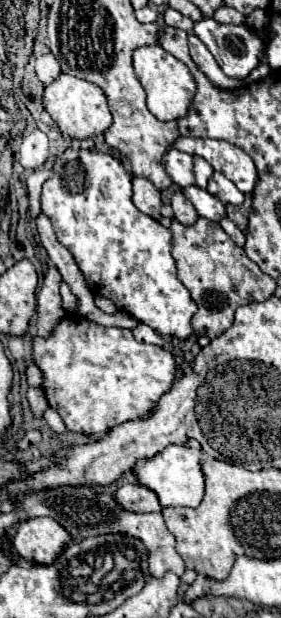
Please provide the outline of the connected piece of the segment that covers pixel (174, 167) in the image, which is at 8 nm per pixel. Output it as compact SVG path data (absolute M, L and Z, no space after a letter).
M170 148L164 156L164 168L172 182L180 188L194 184L194 170L192 170L192 156L186 152L180 152L176 148Z

